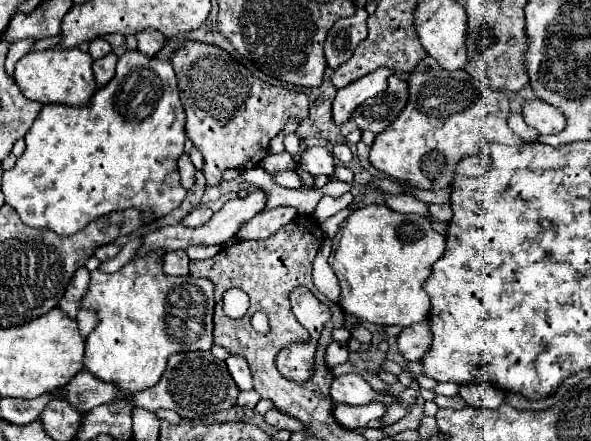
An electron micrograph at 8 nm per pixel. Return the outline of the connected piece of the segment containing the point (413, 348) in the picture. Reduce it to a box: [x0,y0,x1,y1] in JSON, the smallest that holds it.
[398,320,432,362]

